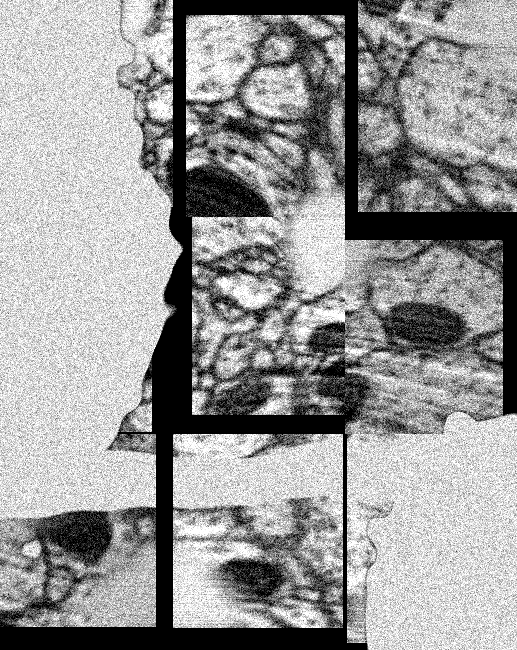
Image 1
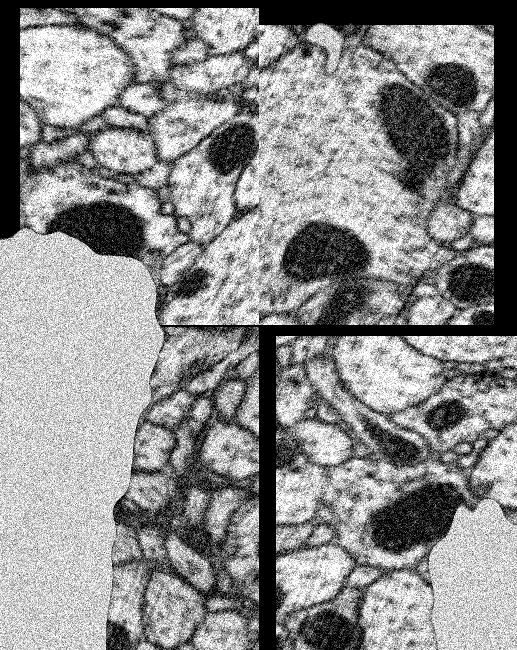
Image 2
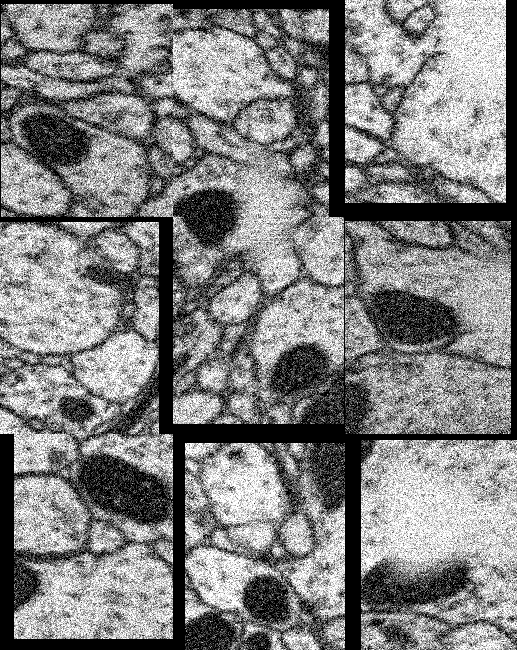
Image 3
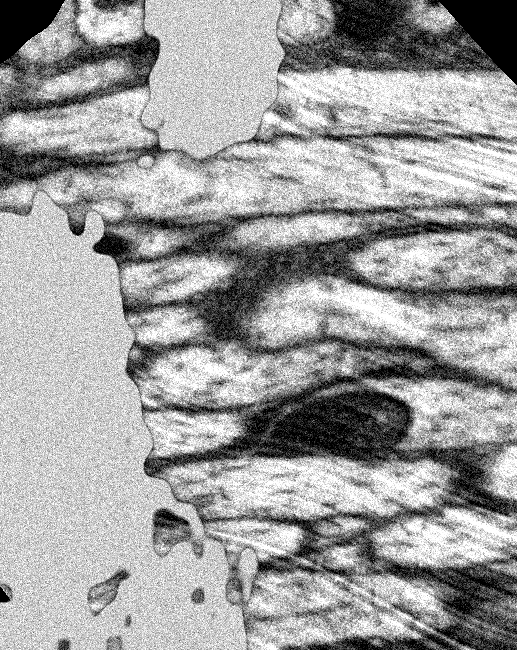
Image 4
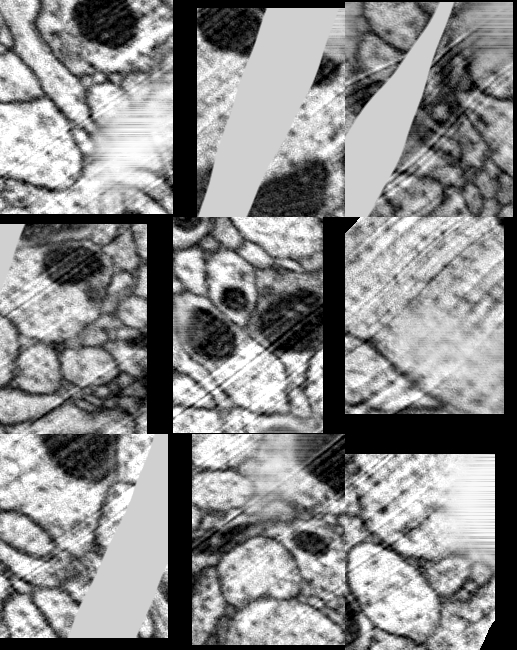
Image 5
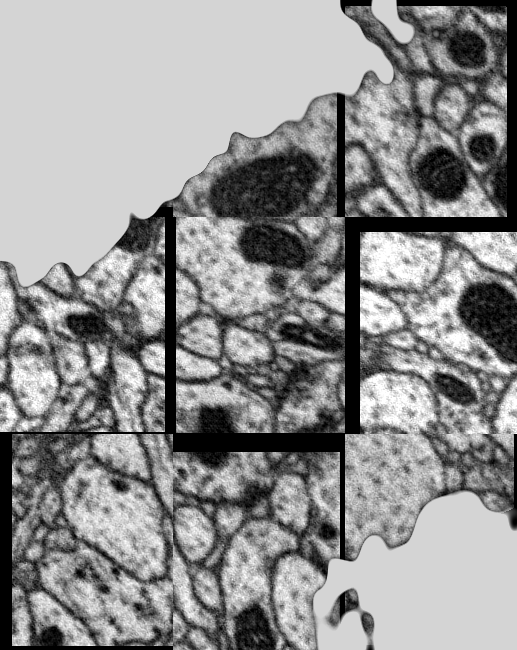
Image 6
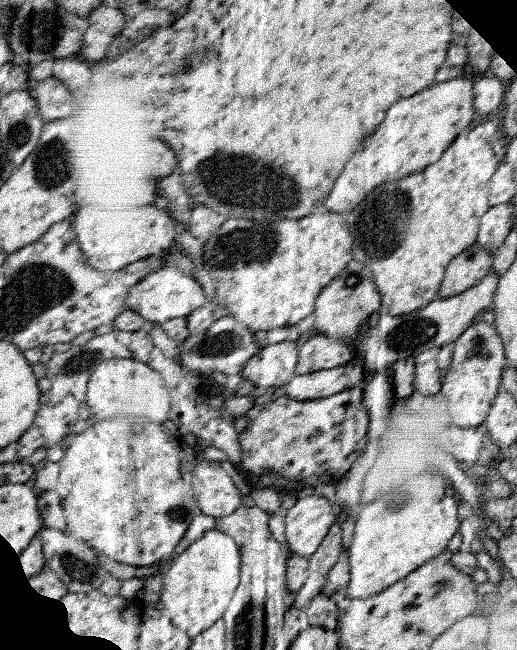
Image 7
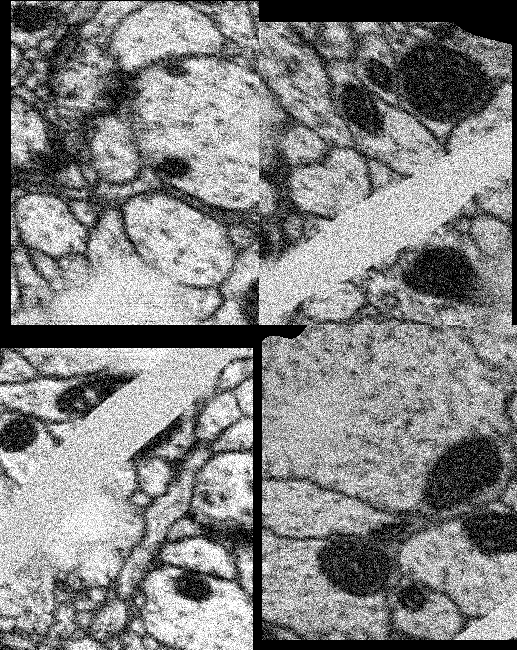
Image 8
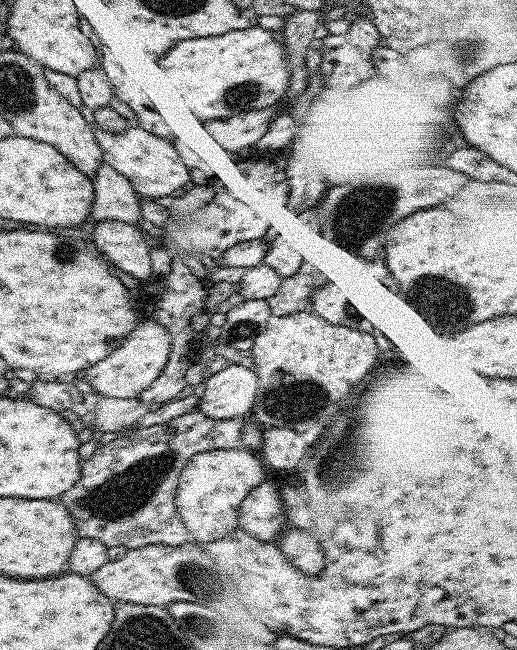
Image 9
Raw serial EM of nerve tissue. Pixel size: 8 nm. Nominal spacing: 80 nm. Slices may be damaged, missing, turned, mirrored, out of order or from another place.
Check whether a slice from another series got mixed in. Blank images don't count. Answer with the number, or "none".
4

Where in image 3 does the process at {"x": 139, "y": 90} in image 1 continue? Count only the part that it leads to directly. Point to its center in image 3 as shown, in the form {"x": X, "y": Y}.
{"x": 126, "y": 114}

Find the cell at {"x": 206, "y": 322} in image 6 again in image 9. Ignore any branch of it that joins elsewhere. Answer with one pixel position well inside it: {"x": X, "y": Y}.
{"x": 285, "y": 253}

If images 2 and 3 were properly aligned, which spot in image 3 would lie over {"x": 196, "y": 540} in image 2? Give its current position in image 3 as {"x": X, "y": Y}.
{"x": 295, "y": 192}

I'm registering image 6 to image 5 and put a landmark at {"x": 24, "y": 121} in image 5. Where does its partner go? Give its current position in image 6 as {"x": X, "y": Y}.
{"x": 120, "y": 497}

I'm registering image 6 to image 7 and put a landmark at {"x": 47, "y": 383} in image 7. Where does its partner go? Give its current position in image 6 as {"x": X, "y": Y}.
{"x": 478, "y": 410}

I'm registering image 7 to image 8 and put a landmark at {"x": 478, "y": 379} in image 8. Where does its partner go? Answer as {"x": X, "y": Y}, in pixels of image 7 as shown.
{"x": 188, "y": 107}

